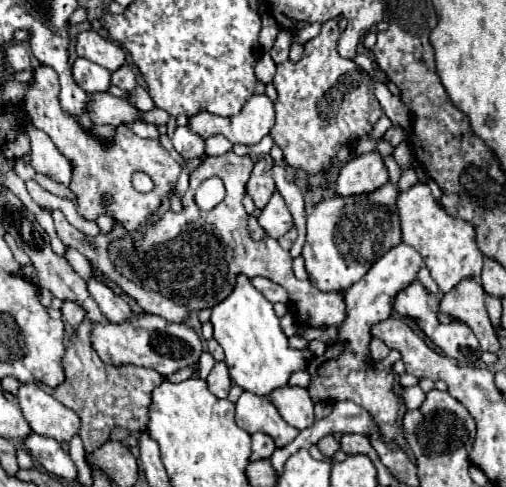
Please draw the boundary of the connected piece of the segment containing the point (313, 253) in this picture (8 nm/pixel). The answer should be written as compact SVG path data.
M387 183L367 195L331 197L313 207L307 215L307 237L301 257L305 259L309 279L313 277L311 283L319 291L339 293L349 289L387 249L401 243L399 217L395 217L397 193L397 187Z

